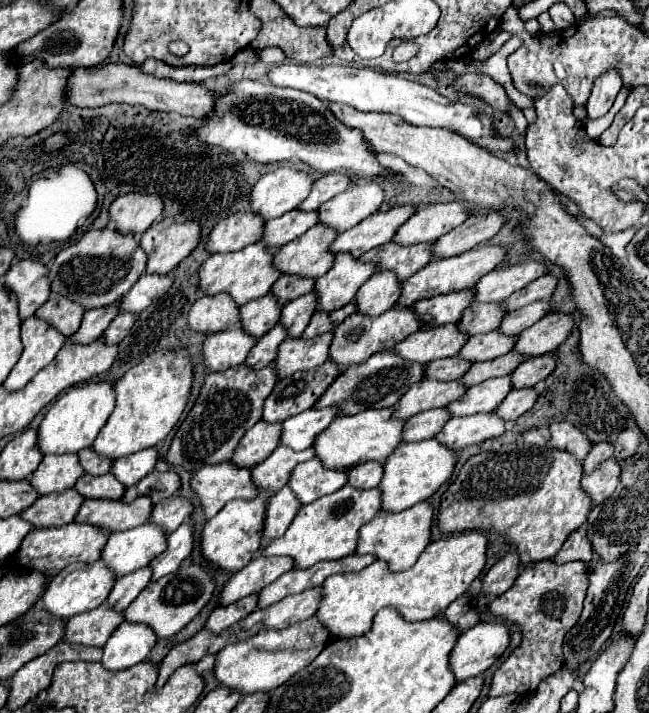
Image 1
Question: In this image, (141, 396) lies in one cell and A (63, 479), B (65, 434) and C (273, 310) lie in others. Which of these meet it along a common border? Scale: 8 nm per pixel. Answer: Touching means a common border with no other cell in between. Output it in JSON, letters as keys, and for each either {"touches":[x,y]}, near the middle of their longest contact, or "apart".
{"A":"apart","B":{"touches":[110,416]},"C":"apart"}

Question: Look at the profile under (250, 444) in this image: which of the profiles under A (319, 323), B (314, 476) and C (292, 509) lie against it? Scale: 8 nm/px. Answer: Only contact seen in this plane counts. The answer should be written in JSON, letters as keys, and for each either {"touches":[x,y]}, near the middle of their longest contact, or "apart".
{"A":"apart","B":"apart","C":"apart"}

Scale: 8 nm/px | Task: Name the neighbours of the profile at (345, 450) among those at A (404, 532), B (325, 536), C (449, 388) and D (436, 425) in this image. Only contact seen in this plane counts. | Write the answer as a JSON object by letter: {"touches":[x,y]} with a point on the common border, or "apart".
{"A":"apart","B":"apart","C":{"touches":[397,417]},"D":{"touches":[402,430]}}

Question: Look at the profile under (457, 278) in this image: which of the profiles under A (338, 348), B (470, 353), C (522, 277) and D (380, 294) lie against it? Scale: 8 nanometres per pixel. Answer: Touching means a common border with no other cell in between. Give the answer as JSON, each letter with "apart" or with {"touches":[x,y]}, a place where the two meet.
{"A":{"touches":[403,308]},"B":"apart","C":{"touches":[486,274]},"D":{"touches":[399,296]}}

